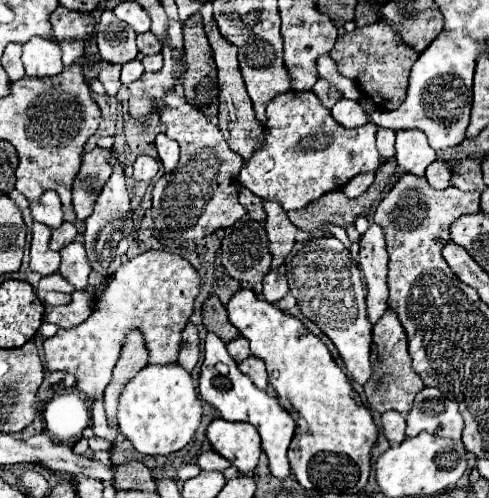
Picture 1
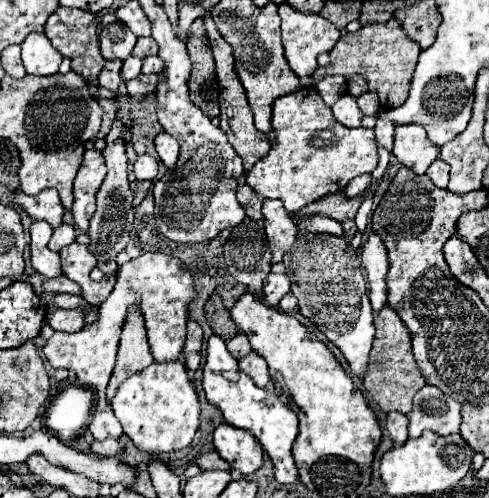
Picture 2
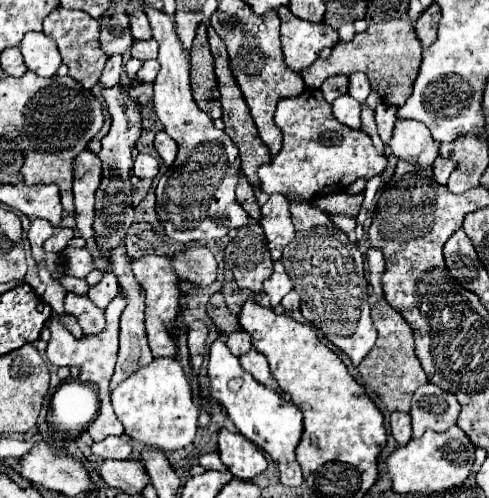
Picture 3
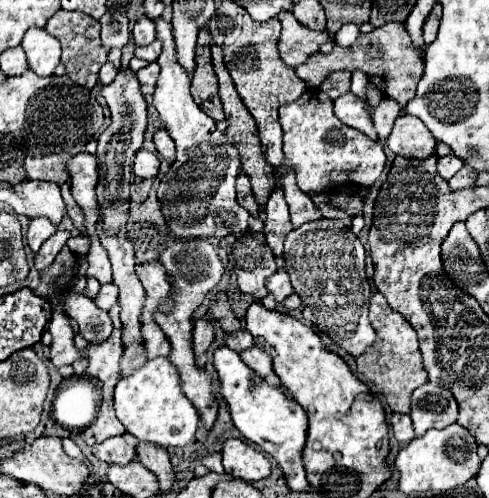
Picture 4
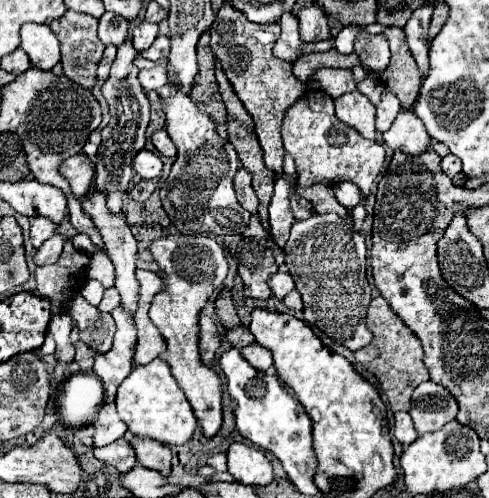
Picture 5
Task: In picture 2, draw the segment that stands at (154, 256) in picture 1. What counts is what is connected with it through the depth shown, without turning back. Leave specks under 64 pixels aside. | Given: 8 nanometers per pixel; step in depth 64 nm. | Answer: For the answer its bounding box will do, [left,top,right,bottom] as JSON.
[44,252,194,440]

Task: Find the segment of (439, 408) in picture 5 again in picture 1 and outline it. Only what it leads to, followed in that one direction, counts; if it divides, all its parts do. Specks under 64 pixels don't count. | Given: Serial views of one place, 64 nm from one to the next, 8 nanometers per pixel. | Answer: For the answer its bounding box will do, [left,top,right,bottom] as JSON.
[406,388,462,440]

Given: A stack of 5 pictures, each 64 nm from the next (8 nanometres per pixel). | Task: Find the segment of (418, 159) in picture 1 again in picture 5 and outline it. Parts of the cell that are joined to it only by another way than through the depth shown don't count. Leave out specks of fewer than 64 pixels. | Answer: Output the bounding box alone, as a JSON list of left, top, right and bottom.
[384,110,430,154]

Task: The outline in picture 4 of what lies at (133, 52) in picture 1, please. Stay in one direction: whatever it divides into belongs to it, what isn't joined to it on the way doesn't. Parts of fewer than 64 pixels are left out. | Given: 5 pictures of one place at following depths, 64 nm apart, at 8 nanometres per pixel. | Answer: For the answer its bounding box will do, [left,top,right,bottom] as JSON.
[100,10,130,48]

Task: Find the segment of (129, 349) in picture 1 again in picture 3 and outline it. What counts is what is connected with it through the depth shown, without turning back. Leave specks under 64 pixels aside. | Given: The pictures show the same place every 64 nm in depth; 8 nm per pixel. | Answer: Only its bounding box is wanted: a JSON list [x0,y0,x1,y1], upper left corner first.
[108,244,152,390]

